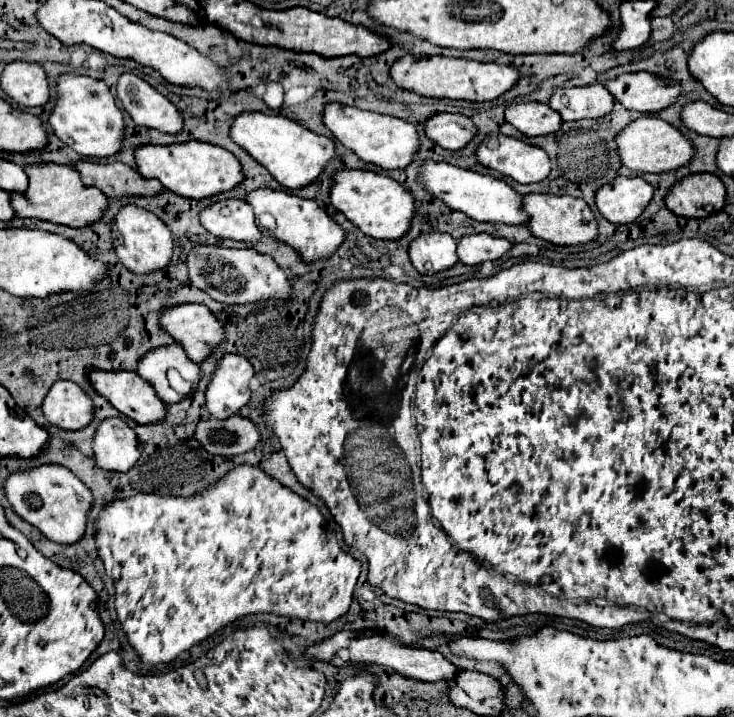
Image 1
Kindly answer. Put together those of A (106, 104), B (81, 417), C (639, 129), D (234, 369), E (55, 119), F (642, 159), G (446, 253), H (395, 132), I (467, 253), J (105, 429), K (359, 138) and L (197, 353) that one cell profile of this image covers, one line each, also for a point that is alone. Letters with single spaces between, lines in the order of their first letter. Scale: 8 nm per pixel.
A E
B
C F
D
G
H K
I
J
L

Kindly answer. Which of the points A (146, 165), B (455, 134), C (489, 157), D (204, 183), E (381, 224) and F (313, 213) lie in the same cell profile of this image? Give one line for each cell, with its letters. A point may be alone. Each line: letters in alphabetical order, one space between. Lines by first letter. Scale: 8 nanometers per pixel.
A D
B
C
E
F

